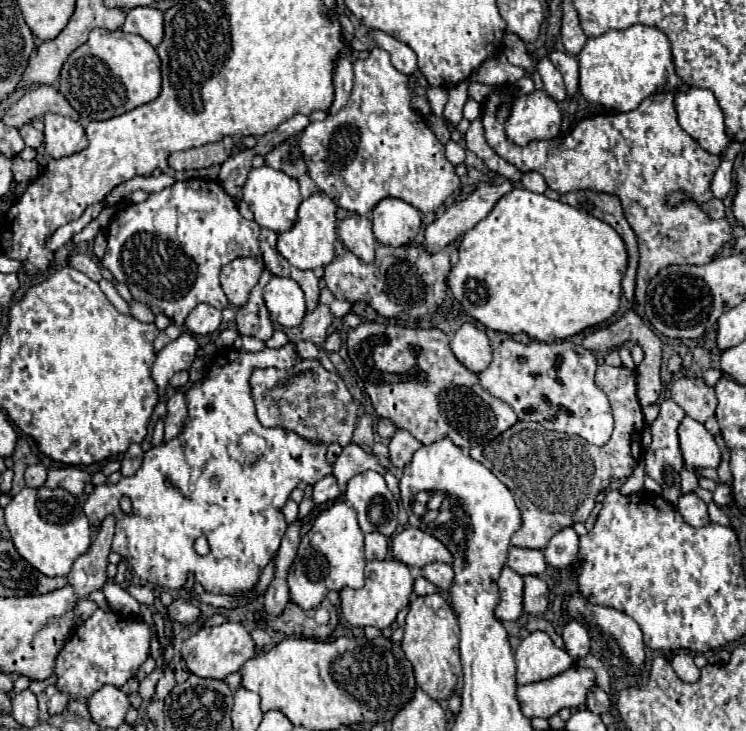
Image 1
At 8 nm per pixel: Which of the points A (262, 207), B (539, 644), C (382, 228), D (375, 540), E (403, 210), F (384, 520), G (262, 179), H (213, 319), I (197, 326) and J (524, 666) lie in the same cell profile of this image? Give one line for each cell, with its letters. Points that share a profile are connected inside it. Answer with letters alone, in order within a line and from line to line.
A G
B J
C E
D
F
H I

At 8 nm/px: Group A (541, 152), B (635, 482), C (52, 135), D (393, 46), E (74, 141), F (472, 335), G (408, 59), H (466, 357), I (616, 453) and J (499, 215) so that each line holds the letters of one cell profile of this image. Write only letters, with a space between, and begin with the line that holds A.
A
B
C E
D G
F H
I
J

